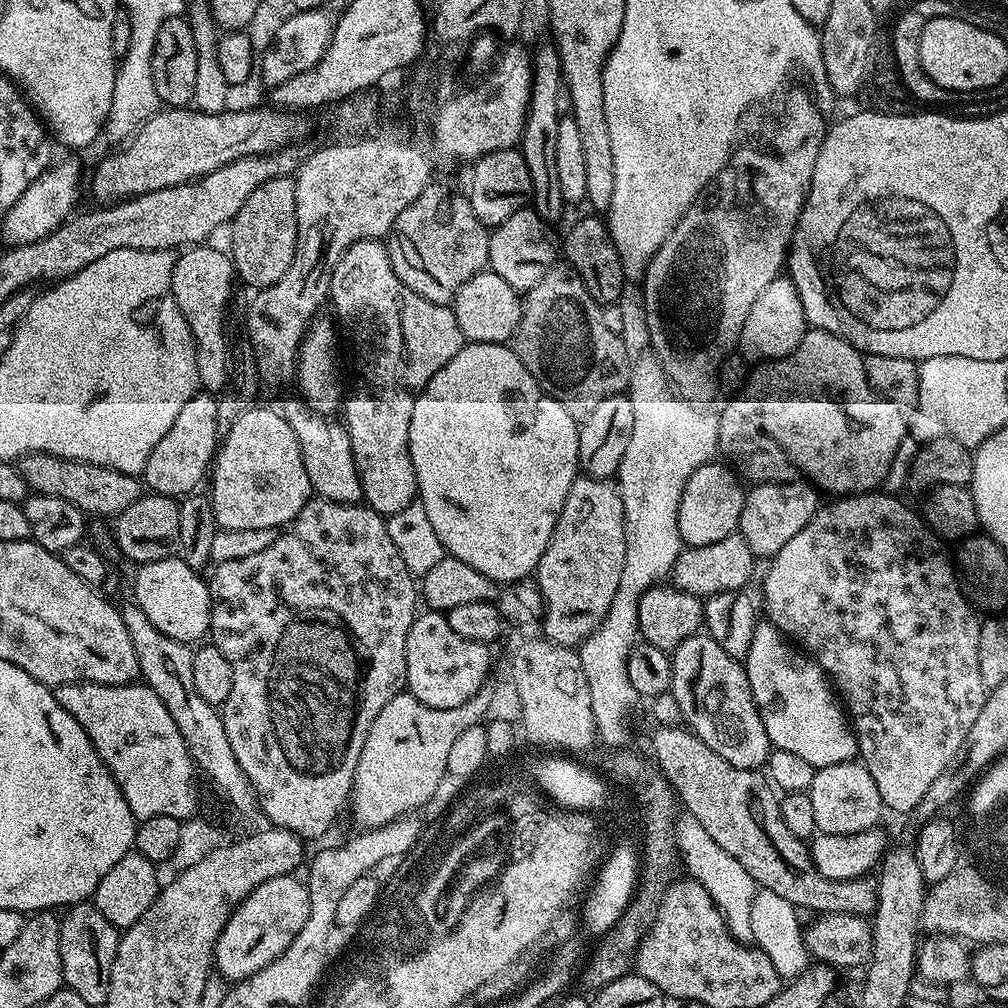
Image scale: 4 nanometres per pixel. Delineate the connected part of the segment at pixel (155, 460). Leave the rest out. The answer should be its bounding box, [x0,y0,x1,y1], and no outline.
[142,390,222,498]

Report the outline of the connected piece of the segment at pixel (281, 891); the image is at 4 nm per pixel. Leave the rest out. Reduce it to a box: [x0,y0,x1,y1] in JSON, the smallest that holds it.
[214,875,310,982]

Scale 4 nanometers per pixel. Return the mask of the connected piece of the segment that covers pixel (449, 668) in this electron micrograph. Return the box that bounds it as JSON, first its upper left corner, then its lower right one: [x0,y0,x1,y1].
[406,610,489,707]

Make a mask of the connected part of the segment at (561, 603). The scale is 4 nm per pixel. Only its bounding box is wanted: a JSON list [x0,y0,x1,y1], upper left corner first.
[534,475,626,646]

